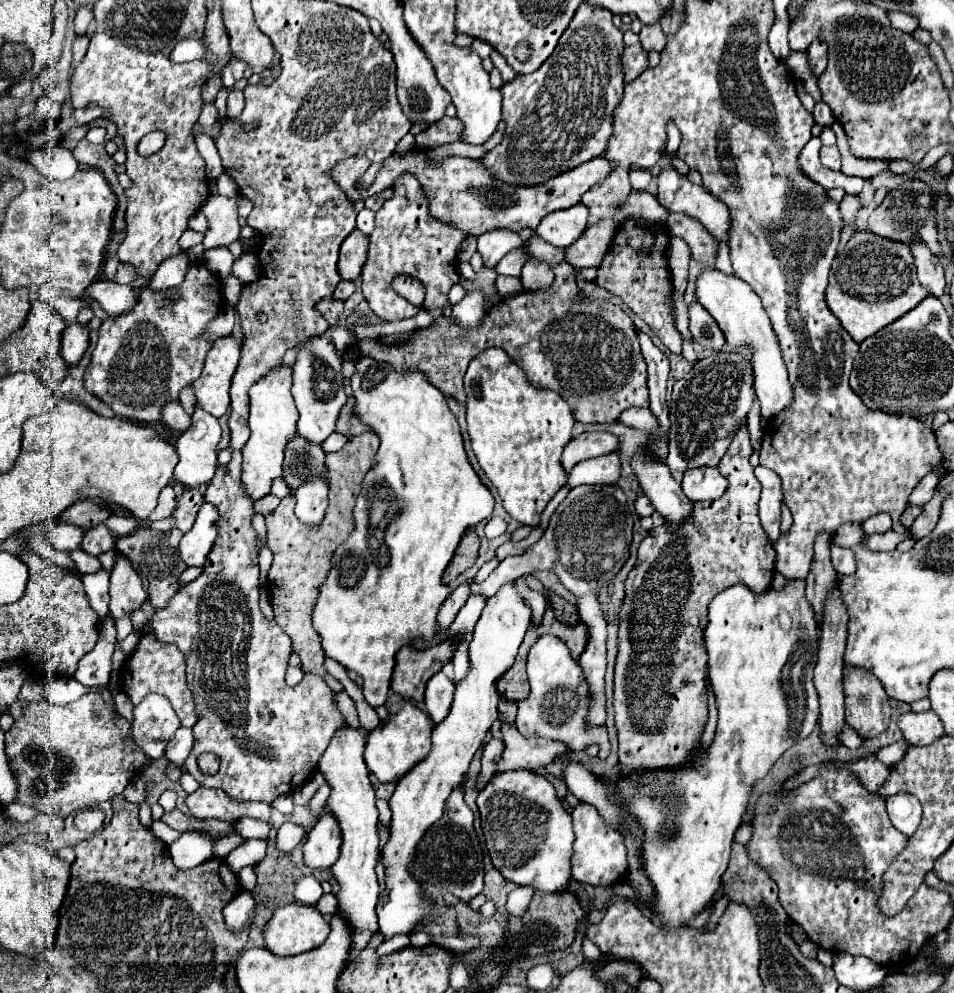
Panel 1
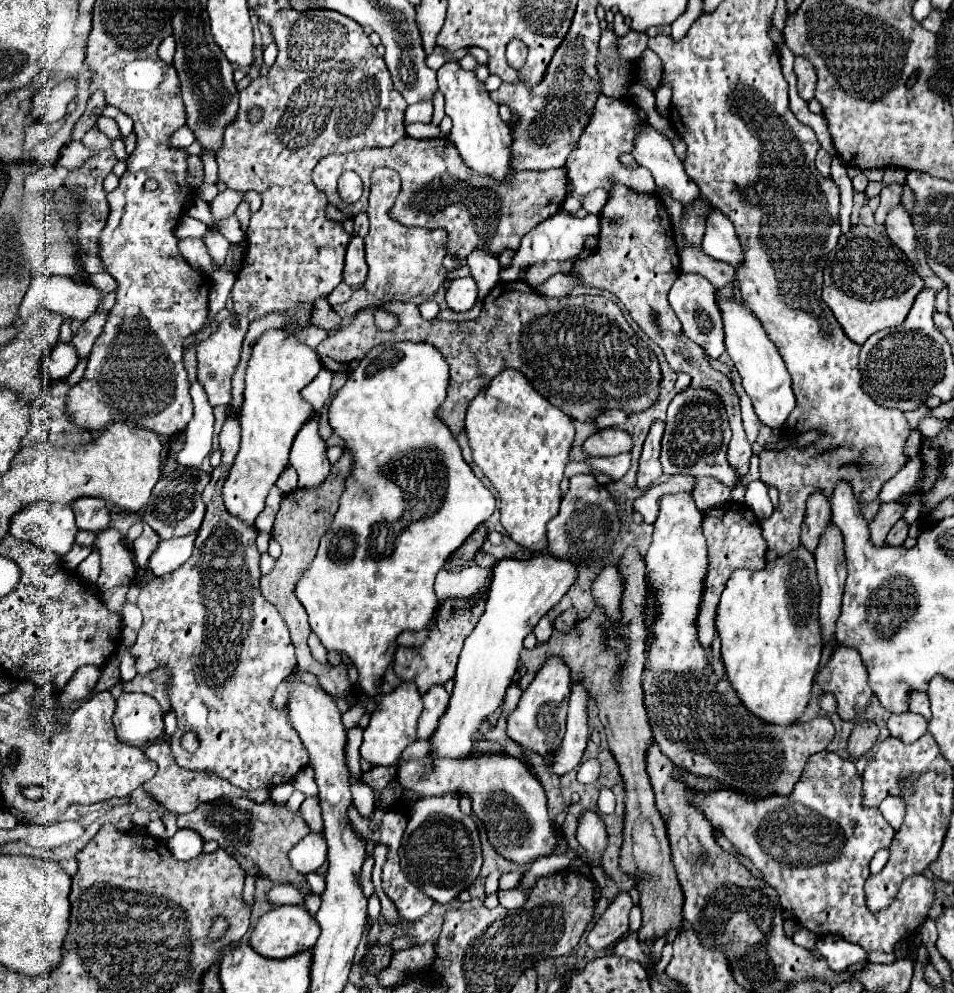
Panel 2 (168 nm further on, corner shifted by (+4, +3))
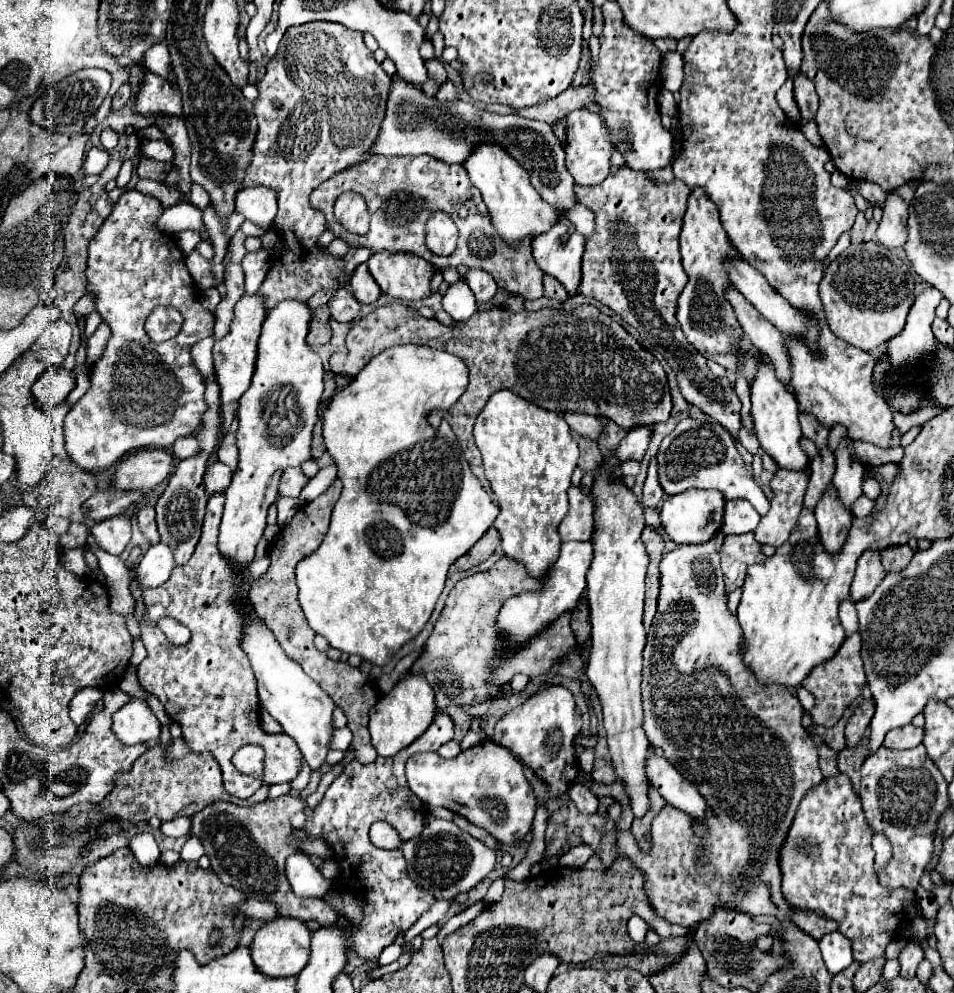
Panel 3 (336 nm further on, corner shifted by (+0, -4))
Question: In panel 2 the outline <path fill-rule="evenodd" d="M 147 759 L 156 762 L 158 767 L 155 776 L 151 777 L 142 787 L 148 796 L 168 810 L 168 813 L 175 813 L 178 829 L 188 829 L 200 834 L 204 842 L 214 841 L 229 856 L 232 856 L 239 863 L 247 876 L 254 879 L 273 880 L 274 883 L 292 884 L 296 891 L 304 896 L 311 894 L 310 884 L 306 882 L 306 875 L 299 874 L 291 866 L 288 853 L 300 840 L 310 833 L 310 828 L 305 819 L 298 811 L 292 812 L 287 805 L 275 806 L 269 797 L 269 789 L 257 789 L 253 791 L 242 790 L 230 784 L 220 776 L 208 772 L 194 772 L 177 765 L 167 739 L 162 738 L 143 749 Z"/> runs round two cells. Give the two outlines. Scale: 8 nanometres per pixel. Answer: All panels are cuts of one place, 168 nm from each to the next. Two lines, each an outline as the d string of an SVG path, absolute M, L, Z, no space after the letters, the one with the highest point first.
M165 738L147 745L143 752L147 759L156 762L158 770L155 776L151 777L151 780L143 783L142 787L147 795L157 801L165 810L168 810L168 813L175 813L176 815L188 814L188 812L195 810L199 804L211 802L222 797L246 797L257 803L264 802L269 797L269 789L242 790L230 784L228 780L224 780L224 778L213 773L194 772L177 765L175 757L171 753L169 742Z
M222 797L199 804L188 814L178 815L176 823L178 829L200 834L204 842L216 842L219 849L239 863L247 876L292 884L304 896L312 893L306 875L296 872L288 859L291 848L310 833L310 828L299 812L292 812L287 805L275 806L270 797L260 803L246 797Z

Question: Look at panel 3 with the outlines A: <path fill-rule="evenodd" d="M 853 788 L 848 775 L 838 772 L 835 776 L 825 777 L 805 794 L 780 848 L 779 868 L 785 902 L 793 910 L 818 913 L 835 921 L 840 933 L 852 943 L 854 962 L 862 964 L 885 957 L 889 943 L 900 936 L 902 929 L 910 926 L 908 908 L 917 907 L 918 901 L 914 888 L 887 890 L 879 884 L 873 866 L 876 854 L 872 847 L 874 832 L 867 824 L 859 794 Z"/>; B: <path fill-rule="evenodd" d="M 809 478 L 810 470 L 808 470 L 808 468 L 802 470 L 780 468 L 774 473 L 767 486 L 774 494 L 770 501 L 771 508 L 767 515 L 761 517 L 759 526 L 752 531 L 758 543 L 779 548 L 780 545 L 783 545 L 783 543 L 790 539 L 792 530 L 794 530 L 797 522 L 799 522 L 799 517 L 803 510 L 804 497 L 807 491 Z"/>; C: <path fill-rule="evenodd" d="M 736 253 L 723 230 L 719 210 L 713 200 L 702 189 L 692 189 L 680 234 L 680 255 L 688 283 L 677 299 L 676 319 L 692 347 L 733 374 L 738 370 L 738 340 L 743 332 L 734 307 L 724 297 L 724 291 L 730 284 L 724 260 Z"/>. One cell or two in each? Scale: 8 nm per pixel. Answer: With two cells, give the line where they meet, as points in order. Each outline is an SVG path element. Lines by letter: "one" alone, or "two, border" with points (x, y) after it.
A: one
B: one
C: one

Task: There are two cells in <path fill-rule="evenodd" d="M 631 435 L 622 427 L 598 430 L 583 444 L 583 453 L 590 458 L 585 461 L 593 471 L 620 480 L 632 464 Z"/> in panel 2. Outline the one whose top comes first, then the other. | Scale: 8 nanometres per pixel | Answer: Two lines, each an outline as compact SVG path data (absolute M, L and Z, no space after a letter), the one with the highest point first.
M622 427L598 430L583 444L583 453L589 457L611 457L630 453L633 449L631 435Z
M622 453L611 457L590 457L585 462L593 471L601 472L617 481L629 471L629 467L632 464L632 456L630 453Z

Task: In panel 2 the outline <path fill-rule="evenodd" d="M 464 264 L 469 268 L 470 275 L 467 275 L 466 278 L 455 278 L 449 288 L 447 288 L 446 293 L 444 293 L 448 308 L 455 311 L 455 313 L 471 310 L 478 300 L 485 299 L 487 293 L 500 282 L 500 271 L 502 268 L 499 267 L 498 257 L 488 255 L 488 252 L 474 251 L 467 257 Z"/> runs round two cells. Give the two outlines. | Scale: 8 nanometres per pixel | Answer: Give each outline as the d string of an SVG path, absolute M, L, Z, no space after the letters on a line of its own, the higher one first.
M474 251L464 262L470 270L472 280L475 280L478 300L487 297L487 293L500 282L498 257L488 255L488 252Z
M467 275L466 278L455 278L444 293L444 298L448 308L455 311L455 313L471 310L478 301L475 280L472 280L471 275Z

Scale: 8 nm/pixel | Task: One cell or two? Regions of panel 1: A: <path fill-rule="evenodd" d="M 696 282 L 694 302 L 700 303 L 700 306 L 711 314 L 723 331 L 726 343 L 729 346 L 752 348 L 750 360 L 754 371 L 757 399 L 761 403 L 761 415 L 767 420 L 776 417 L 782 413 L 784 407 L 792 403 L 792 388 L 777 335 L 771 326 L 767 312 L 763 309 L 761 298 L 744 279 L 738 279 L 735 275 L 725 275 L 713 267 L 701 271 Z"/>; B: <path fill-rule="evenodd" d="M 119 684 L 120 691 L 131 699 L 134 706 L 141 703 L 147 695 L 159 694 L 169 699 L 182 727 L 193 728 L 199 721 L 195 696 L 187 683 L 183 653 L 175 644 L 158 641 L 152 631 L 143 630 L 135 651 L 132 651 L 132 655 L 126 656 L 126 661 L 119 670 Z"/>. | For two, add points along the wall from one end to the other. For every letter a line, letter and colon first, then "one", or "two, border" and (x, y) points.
A: one
B: one

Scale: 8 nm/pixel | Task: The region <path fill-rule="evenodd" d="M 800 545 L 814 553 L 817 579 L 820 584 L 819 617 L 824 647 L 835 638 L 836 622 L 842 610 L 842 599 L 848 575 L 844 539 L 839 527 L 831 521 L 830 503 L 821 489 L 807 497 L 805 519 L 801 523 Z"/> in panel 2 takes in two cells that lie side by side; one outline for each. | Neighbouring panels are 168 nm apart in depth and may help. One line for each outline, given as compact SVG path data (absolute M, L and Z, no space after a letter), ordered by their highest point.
M821 489L807 497L805 519L801 523L800 545L814 553L827 524L831 521L830 503Z
M829 521L823 534L821 534L817 549L814 550L814 557L816 561L817 579L820 584L820 625L824 647L826 647L835 638L836 622L842 610L842 599L848 575L843 534L839 530L839 527L833 524L833 521Z

